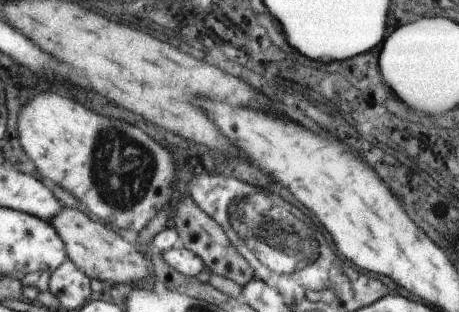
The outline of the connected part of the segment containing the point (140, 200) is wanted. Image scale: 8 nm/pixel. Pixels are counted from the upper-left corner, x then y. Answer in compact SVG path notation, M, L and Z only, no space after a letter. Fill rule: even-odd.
M40 94L28 106L22 107L20 116L18 130L26 155L31 157L47 181L64 186L64 190L84 204L88 214L96 220L112 227L140 232L162 209L162 204L172 205L172 156L140 128L104 118L62 94Z

